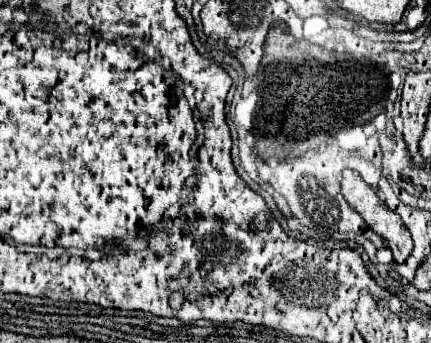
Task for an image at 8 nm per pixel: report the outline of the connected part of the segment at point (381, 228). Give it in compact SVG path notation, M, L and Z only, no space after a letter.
M344 170L342 194L346 202L364 218L366 226L388 244L394 252L394 260L402 264L412 252L412 238L400 216L392 212L354 170Z

